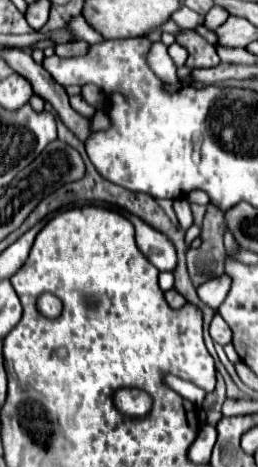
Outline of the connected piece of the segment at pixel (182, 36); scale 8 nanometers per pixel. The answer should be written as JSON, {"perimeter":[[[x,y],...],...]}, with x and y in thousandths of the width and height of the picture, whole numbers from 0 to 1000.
{"perimeter":[[[702,62],[678,75],[678,88],[709,96],[733,109],[733,122],[717,131],[725,143],[833,143],[849,139],[849,118],[818,92],[802,92],[779,75],[764,75],[748,62]]]}

